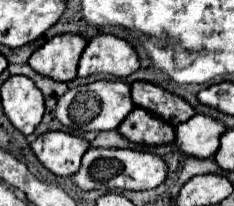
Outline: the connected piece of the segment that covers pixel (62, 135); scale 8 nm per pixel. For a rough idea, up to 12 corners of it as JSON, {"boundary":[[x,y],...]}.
{"boundary":[[66,132],[30,142],[44,168],[72,176],[90,144]]}

